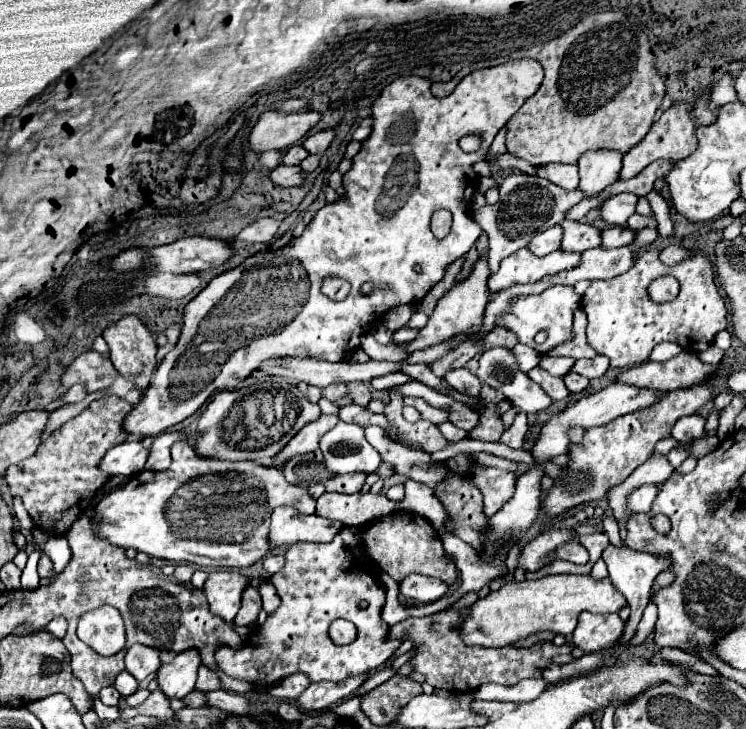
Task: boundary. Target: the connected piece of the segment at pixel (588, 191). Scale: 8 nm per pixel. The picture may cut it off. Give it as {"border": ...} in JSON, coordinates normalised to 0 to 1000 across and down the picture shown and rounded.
{"border":[[[795,206],[787,209],[776,219],[776,263],[784,266],[784,272],[803,269],[814,255],[830,247],[832,233],[832,217],[824,206]]]}

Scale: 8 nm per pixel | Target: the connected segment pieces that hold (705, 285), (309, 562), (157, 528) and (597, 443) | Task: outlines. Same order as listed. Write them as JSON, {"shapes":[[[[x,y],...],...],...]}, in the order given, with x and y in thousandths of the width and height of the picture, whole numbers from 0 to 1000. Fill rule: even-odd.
{"shapes":[[[[862,343],[843,373],[819,384],[792,387],[779,409],[779,420],[790,436],[790,475],[800,486],[814,488],[819,505],[832,508],[865,497],[883,469],[908,469],[918,480],[940,483],[956,472],[964,453],[975,450],[975,417],[958,392],[950,354],[942,348],[929,348],[929,354],[913,362],[891,365],[881,343]],[[883,379],[905,379],[913,387],[913,401],[905,412],[878,417],[870,409],[867,392]]],[[[449,735],[441,746],[393,746],[382,768],[382,779],[363,793],[377,820],[374,834],[358,845],[353,859],[336,864],[323,892],[291,886],[288,905],[294,919],[353,944],[363,944],[398,922],[406,922],[414,936],[454,936],[471,925],[505,919],[529,897],[538,878],[519,878],[524,859],[511,848],[519,807],[500,785],[481,774],[457,735]],[[484,823],[495,826],[492,837],[479,834]],[[454,848],[479,859],[479,872],[465,886],[446,883],[438,867],[441,856]]],[[[235,606],[229,612],[229,628],[229,642],[218,647],[194,645],[184,653],[176,653],[168,672],[138,680],[138,686],[125,697],[125,722],[133,735],[143,738],[154,749],[181,752],[205,765],[227,771],[320,782],[339,776],[366,754],[361,743],[361,719],[369,697],[393,694],[406,705],[422,705],[422,683],[417,683],[409,669],[387,664],[377,645],[342,634],[272,631],[256,617],[251,606]]],[[[950,527],[926,529],[926,535],[905,535],[894,538],[878,557],[857,565],[838,568],[811,584],[790,587],[782,595],[779,609],[765,609],[763,628],[765,634],[757,636],[757,645],[741,656],[741,669],[736,672],[733,683],[728,686],[728,702],[733,711],[744,711],[779,694],[784,689],[803,689],[814,686],[814,678],[822,667],[832,664],[854,639],[859,639],[875,620],[878,609],[889,601],[899,598],[899,584],[916,573],[932,568],[948,549],[953,546]]]]}

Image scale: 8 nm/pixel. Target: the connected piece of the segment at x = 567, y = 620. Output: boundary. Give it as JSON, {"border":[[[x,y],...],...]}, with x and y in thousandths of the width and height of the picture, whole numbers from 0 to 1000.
{"border":[[[749,787],[749,790],[731,790],[723,796],[704,796],[698,801],[682,798],[677,801],[669,812],[655,812],[653,820],[642,820],[631,831],[631,842],[621,845],[623,853],[618,859],[621,881],[626,883],[642,883],[642,886],[682,886],[685,881],[704,875],[717,867],[744,867],[763,872],[768,870],[776,842],[779,840],[795,840],[795,842],[827,842],[832,834],[840,831],[840,820],[819,801],[816,793],[798,796],[795,790],[782,790],[782,787]]]}

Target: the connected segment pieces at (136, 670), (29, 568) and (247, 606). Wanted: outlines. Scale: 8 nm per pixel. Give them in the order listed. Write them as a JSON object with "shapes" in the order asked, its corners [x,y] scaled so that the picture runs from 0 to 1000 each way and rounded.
{"shapes":[[[[180,883],[170,892],[168,914],[186,936],[192,936],[200,925],[205,925],[216,914],[214,896],[209,889]]],[[[46,754],[38,761],[36,774],[28,790],[28,807],[31,809],[48,809],[52,807],[54,793],[50,785],[50,776],[56,759],[56,754]]],[[[331,804],[326,812],[326,820],[323,820],[323,834],[320,834],[320,842],[315,848],[315,856],[334,859],[339,850],[345,850],[347,837],[350,837],[350,820],[347,820],[345,807]]]]}

